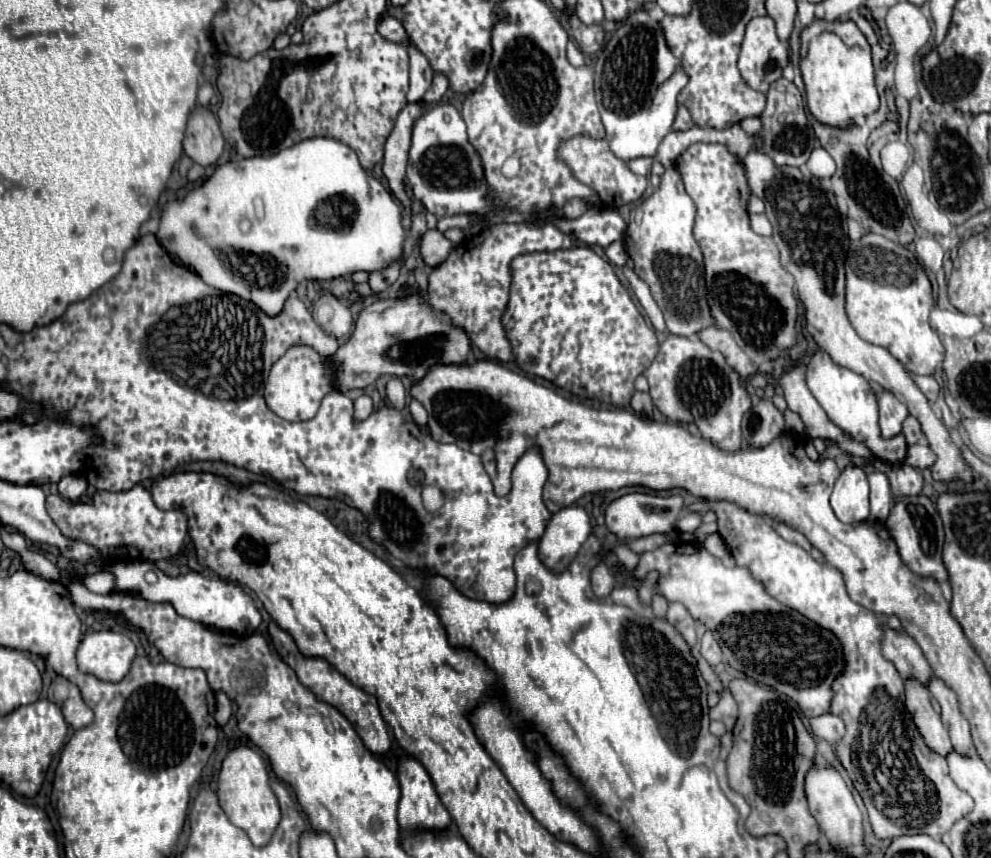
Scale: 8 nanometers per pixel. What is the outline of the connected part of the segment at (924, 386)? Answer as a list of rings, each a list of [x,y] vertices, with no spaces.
[[[913,375],[913,379],[915,379],[915,383],[919,385],[919,389],[927,395],[927,399],[929,401],[937,401],[937,395],[939,395],[939,385],[937,385],[937,381],[935,381],[935,377],[917,377],[917,375]]]

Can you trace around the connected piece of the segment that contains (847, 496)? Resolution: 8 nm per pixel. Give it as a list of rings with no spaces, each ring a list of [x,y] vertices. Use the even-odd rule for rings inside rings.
[[[849,465],[843,469],[831,493],[831,507],[843,523],[869,517],[869,483],[863,467]]]

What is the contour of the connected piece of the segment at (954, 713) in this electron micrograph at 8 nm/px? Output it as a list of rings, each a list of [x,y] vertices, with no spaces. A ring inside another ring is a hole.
[[[933,677],[929,681],[927,689],[931,691],[931,695],[941,705],[941,719],[943,719],[943,725],[947,727],[947,731],[949,731],[953,749],[959,755],[969,755],[971,749],[973,749],[971,733],[969,733],[969,723],[967,723],[967,719],[959,711],[959,703],[957,703],[955,693],[943,681],[939,681],[937,677]]]

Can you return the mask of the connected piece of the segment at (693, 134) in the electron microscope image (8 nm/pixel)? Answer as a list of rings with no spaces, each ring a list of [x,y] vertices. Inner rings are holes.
[[[779,79],[775,81],[769,91],[767,91],[767,107],[765,111],[761,113],[761,131],[757,135],[749,135],[745,133],[739,125],[731,125],[727,129],[701,129],[701,127],[693,127],[689,131],[671,131],[659,145],[655,157],[641,157],[641,159],[631,159],[629,161],[629,167],[631,171],[639,173],[639,175],[649,175],[651,173],[651,165],[653,161],[659,161],[665,169],[673,167],[675,165],[675,159],[693,143],[723,143],[729,147],[729,151],[733,151],[739,159],[743,159],[749,151],[757,149],[765,155],[769,155],[773,159],[773,163],[777,167],[783,167],[783,165],[789,165],[789,167],[801,167],[807,163],[811,151],[817,147],[817,139],[815,139],[815,133],[813,133],[813,127],[805,115],[805,105],[803,105],[803,99],[801,99],[801,93],[799,89],[787,81],[787,79]]]

